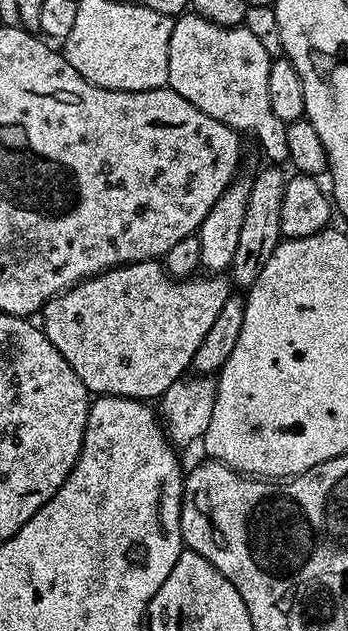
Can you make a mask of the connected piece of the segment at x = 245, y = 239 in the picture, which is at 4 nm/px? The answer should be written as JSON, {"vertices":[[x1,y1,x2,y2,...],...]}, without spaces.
{"vertices":[[266,165,255,179,249,180,250,192,248,193,248,205,244,209,244,226,240,229,240,242,236,244,236,257,234,265,228,271,233,286,238,289,249,289,258,282,260,269,272,257,280,240,283,238,280,229,280,205,284,201,284,189,286,188,287,172,277,171,278,167]]}

